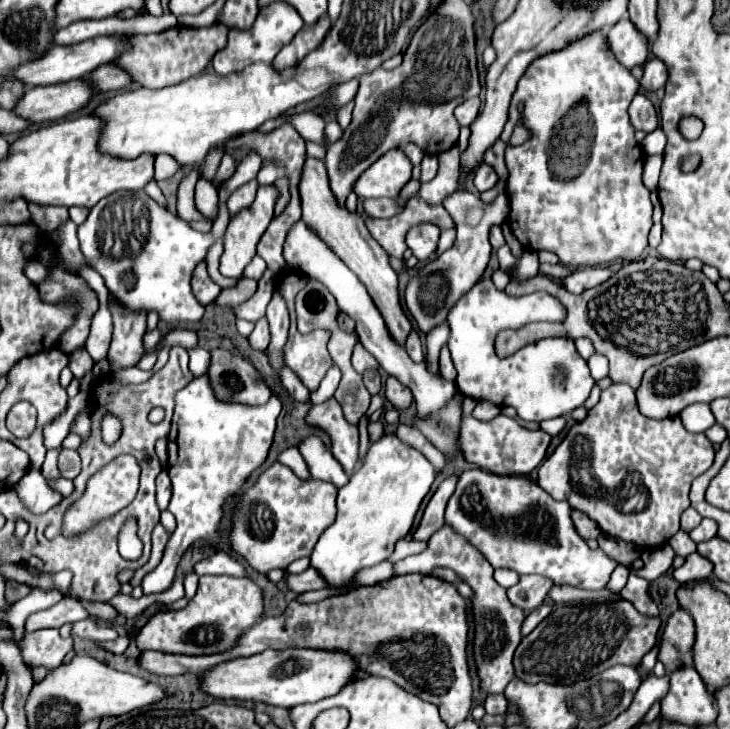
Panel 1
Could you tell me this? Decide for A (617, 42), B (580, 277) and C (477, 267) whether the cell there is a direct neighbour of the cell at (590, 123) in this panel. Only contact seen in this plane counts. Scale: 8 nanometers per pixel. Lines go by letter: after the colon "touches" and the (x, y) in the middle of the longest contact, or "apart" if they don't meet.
A: touches (613, 53)
B: touches (591, 266)
C: touches (508, 205)

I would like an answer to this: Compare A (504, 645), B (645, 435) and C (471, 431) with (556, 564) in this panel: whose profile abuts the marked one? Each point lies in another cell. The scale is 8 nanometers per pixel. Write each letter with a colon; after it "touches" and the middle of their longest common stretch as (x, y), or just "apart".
A: touches (470, 543)
B: touches (552, 496)
C: touches (497, 473)

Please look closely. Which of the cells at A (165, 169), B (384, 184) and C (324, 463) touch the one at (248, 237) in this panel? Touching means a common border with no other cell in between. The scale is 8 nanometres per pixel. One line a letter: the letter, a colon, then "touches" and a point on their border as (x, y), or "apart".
A: apart
B: apart
C: apart

